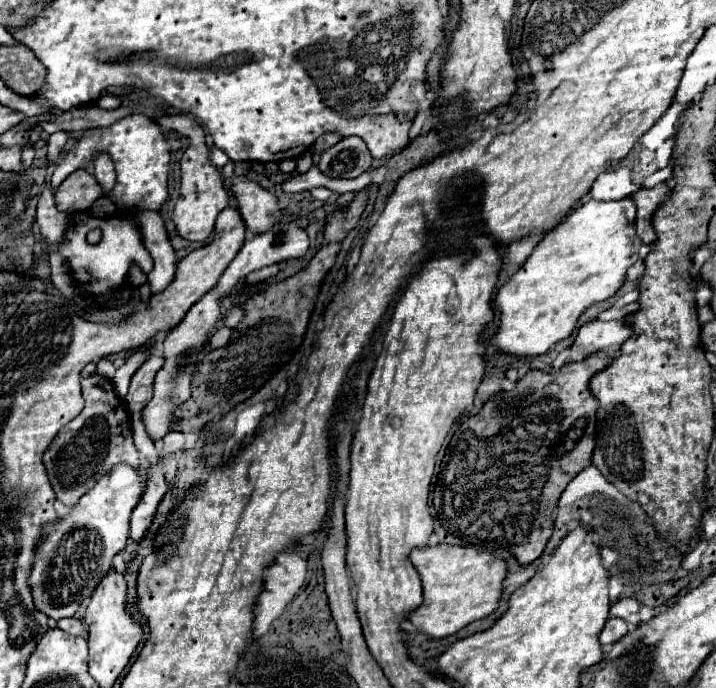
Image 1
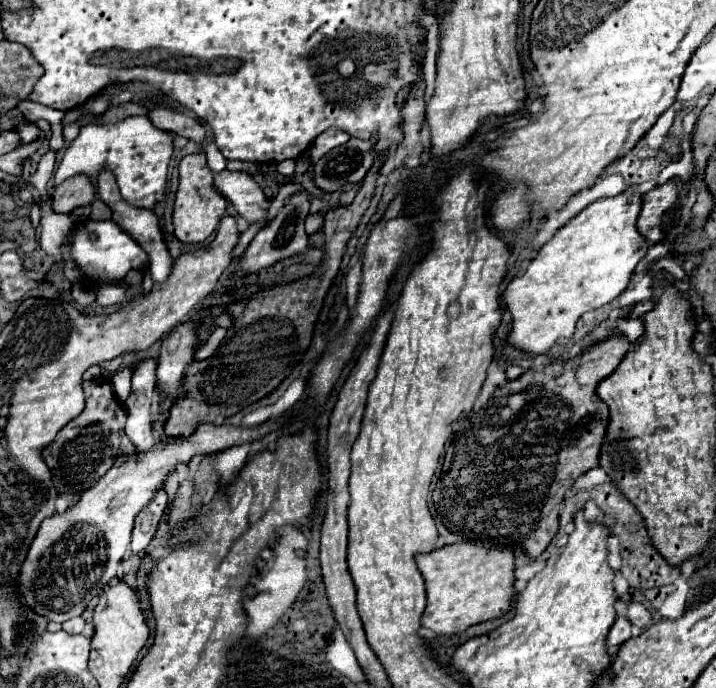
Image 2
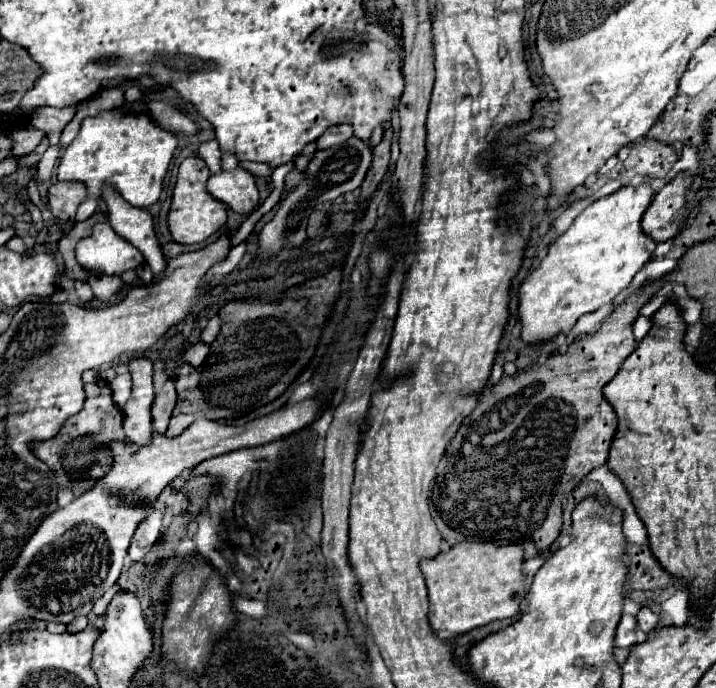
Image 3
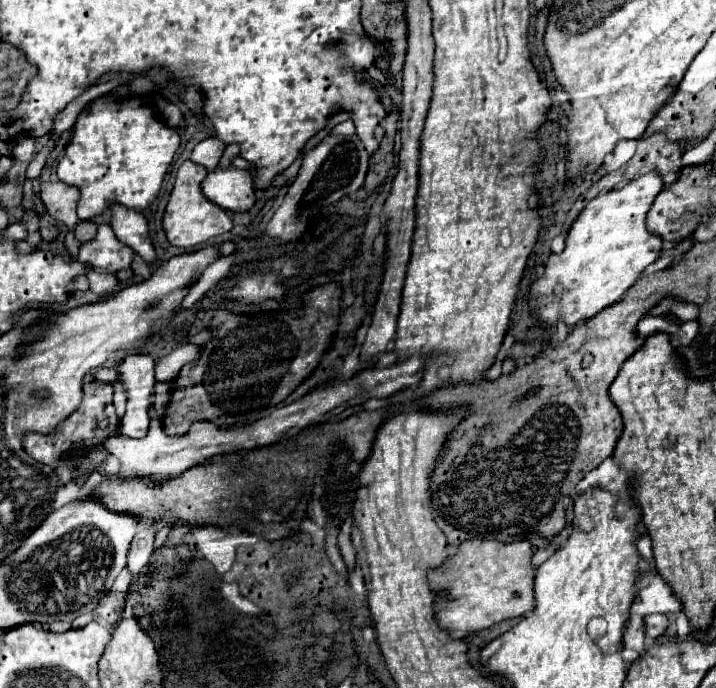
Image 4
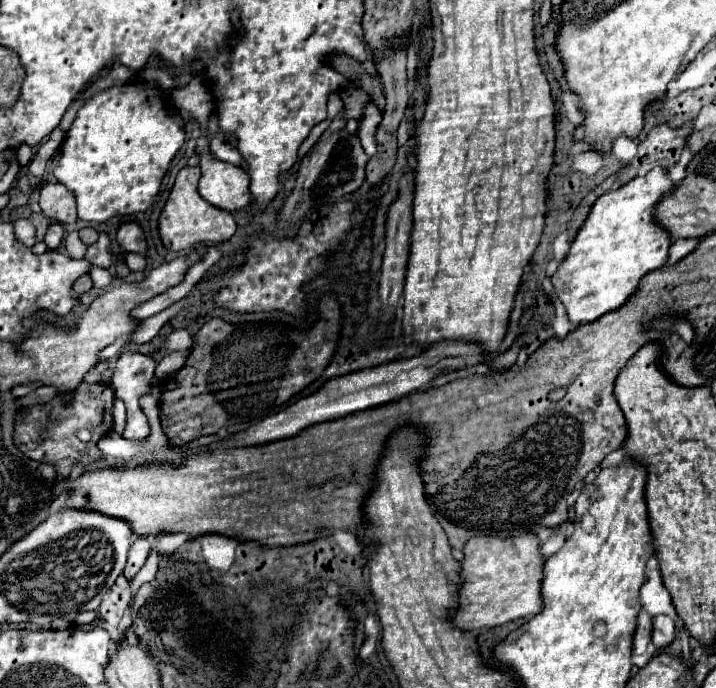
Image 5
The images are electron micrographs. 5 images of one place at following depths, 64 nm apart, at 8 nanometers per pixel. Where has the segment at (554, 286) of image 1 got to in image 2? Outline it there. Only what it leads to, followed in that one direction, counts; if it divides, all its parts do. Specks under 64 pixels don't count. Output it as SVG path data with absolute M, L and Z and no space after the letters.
M624 192L586 206L562 228L556 230L522 276L516 276L504 290L502 300L512 314L512 328L506 342L522 352L546 354L560 338L570 338L578 318L594 308L612 302L626 290L630 276L646 254L648 242L636 230L642 196Z

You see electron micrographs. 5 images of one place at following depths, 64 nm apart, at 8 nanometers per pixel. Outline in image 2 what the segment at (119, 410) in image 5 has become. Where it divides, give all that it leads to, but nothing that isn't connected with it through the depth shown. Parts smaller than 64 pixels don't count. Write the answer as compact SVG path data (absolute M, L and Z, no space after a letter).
M124 368L124 370L118 370L112 378L112 386L114 386L114 394L120 402L124 402L128 398L128 392L130 392L130 376L132 376L132 368Z

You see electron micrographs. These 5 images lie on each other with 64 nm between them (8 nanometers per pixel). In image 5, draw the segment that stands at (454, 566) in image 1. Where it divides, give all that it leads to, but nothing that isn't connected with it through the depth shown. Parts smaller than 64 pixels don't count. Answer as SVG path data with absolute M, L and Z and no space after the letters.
M522 534L518 538L498 538L498 536L478 536L464 544L464 560L460 562L462 586L458 590L458 610L448 614L452 626L460 630L482 630L506 624L510 620L536 616L542 608L540 604L540 580L542 580L542 554L540 544L534 534Z

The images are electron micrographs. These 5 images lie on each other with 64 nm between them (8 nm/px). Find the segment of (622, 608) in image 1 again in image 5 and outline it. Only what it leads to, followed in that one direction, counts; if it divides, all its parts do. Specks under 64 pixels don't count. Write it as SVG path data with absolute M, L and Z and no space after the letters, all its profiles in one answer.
M670 616L652 618L652 642L656 648L664 648L674 640L674 620Z

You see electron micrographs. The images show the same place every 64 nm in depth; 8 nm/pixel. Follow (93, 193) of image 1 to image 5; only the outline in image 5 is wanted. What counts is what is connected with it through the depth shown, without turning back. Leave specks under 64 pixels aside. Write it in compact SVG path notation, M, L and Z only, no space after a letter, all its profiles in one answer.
M60 182L40 184L40 208L42 212L62 224L76 222L76 196Z

